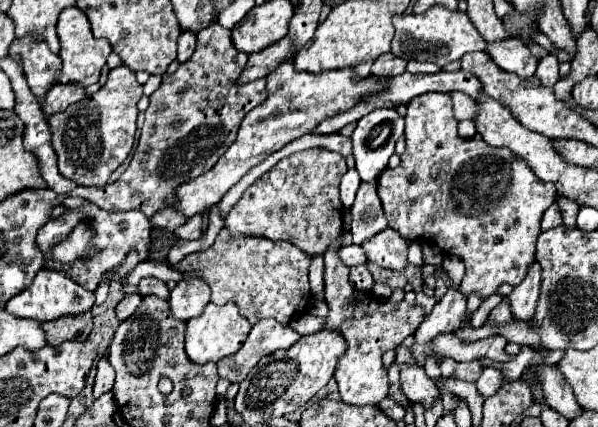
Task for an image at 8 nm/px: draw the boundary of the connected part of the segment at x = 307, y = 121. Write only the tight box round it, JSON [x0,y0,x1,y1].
[170,61,378,217]

